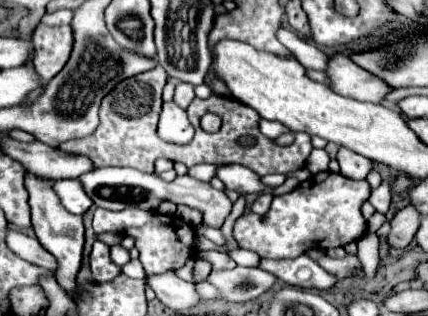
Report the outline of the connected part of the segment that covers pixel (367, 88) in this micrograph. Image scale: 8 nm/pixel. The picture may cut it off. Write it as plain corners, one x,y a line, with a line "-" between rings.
336,54
330,58
326,74
332,82
332,88
338,94
350,96
362,102
380,104
386,98
386,94
392,92
392,88
386,82
382,82
368,70
362,70
344,54

